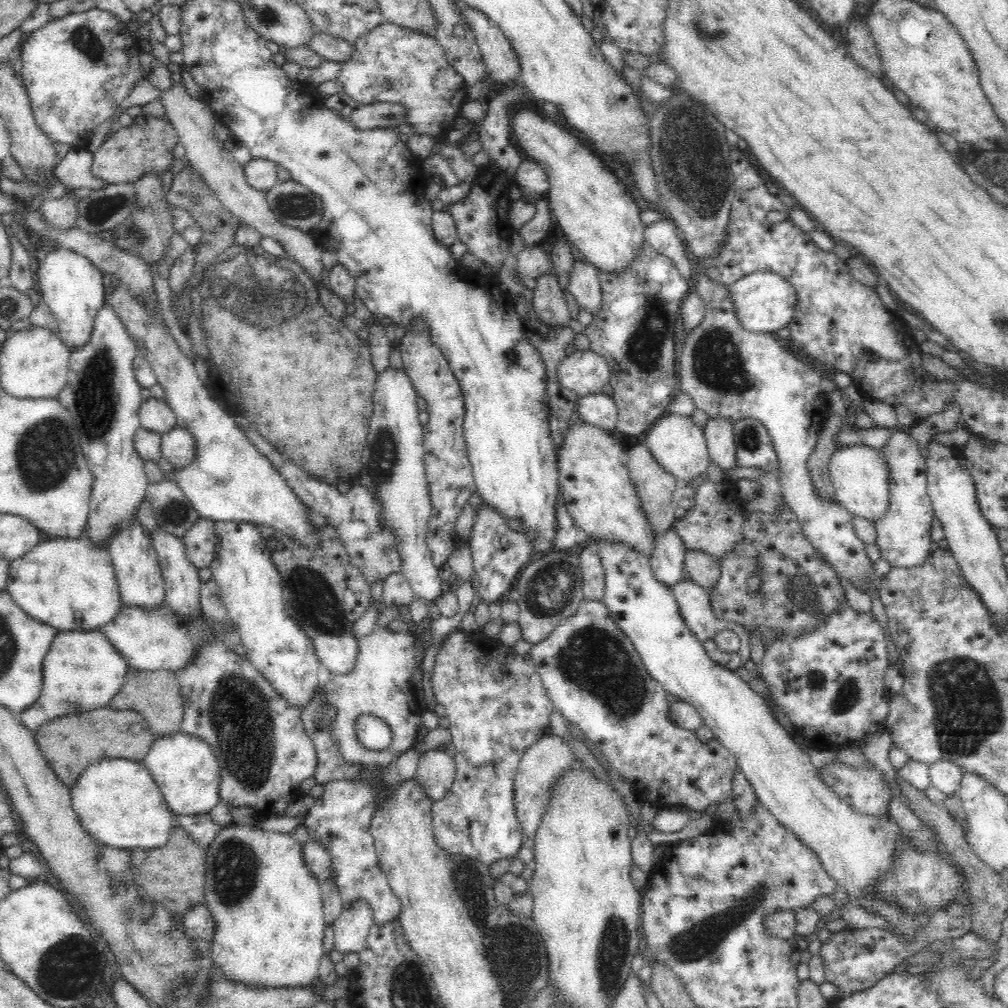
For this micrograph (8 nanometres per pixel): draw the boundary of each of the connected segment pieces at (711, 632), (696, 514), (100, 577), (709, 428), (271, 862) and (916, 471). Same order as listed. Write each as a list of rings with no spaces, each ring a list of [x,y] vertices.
[[[686,577],[672,587],[684,623],[702,646],[707,640],[714,639],[721,630],[727,628],[726,622],[714,617],[708,601],[708,593],[704,590],[705,588]]]
[[[700,478],[692,483],[694,489],[694,506],[687,514],[672,524],[672,528],[682,539],[687,550],[703,550],[714,558],[724,556],[738,540],[740,540],[741,525],[743,524],[743,501],[731,478],[714,482]]]
[[[85,537],[44,538],[22,558],[9,561],[5,589],[26,614],[62,631],[101,629],[112,622],[122,606],[108,550]]]
[[[709,418],[703,428],[709,458],[726,473],[737,466],[733,423],[724,418]]]
[[[234,821],[222,825],[220,832],[216,832],[214,840],[210,840],[206,848],[206,874],[205,894],[208,909],[212,911],[213,919],[216,922],[216,934],[214,940],[209,944],[210,955],[214,964],[230,980],[237,980],[248,986],[305,986],[312,985],[317,978],[319,964],[324,954],[324,938],[327,924],[323,912],[322,890],[318,879],[306,869],[303,857],[303,843],[294,839],[292,832],[282,833],[274,830],[267,830],[254,824],[235,823]]]
[[[894,431],[889,441],[888,446],[882,448],[880,453],[889,466],[890,502],[886,516],[874,523],[877,533],[875,543],[880,547],[881,557],[893,567],[922,566],[931,553],[931,529],[935,518],[927,491],[926,462],[920,452],[920,444],[913,437],[904,434],[904,431]]]

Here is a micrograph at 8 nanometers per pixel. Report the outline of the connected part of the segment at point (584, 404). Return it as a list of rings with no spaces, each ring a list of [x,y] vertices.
[[[590,394],[579,398],[576,416],[585,424],[606,432],[614,432],[617,422],[617,406],[606,394]]]

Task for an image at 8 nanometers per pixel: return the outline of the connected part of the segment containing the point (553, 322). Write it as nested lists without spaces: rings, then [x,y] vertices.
[[[546,273],[536,281],[531,302],[536,317],[552,329],[568,327],[570,311],[556,276]]]

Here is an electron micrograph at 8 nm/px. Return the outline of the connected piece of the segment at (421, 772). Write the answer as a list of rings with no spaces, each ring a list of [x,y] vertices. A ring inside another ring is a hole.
[[[437,748],[421,753],[414,779],[433,801],[437,801],[450,792],[456,771],[455,760]]]

